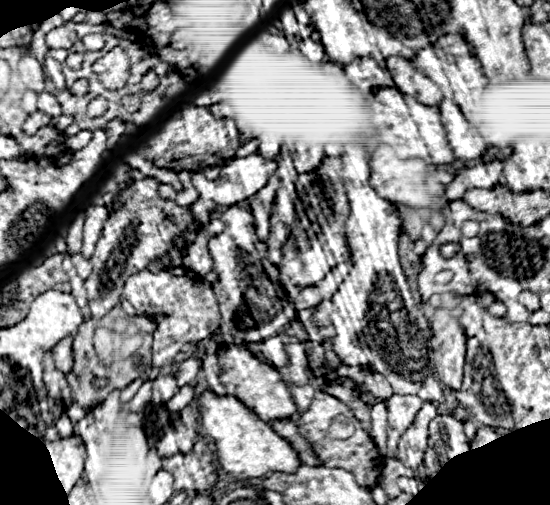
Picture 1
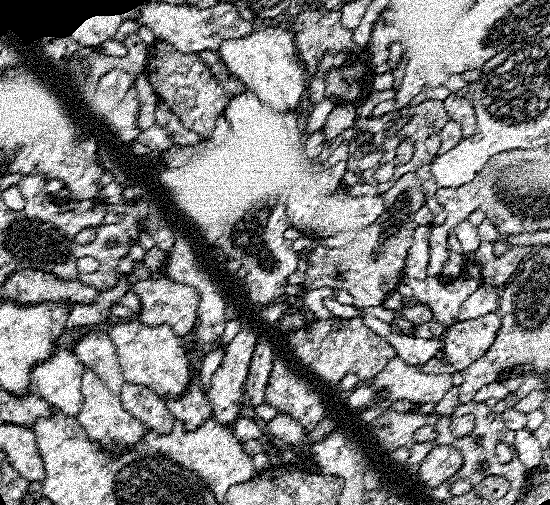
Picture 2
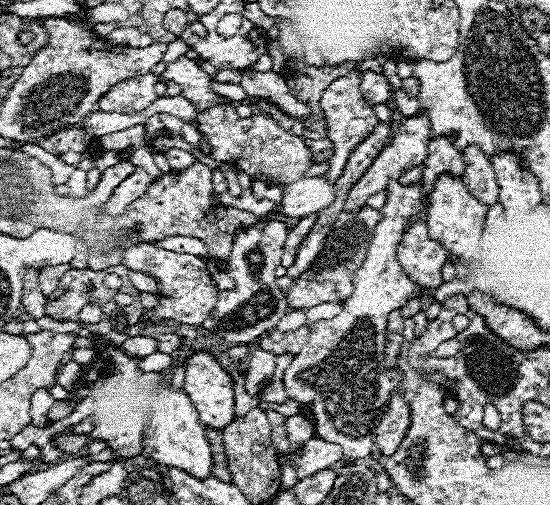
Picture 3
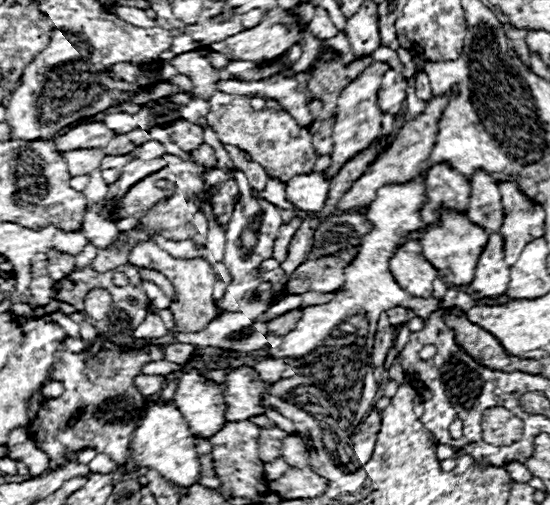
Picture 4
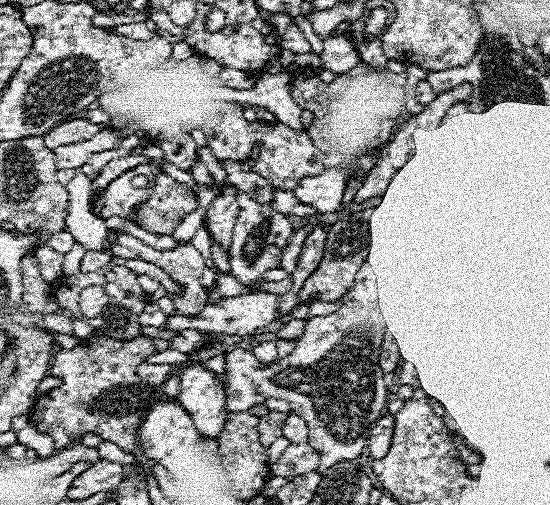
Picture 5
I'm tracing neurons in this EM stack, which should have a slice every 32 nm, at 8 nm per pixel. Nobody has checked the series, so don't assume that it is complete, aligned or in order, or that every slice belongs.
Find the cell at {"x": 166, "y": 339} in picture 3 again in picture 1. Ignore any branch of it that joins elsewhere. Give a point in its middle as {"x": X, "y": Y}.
{"x": 186, "y": 373}

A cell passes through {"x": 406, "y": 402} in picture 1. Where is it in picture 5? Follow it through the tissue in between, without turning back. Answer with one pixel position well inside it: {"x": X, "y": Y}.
{"x": 300, "y": 458}

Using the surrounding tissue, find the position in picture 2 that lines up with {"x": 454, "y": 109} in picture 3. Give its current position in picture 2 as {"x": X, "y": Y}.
{"x": 200, "y": 451}

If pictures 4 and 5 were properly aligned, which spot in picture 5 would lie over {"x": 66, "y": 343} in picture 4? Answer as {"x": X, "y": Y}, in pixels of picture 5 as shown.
{"x": 62, "y": 344}

